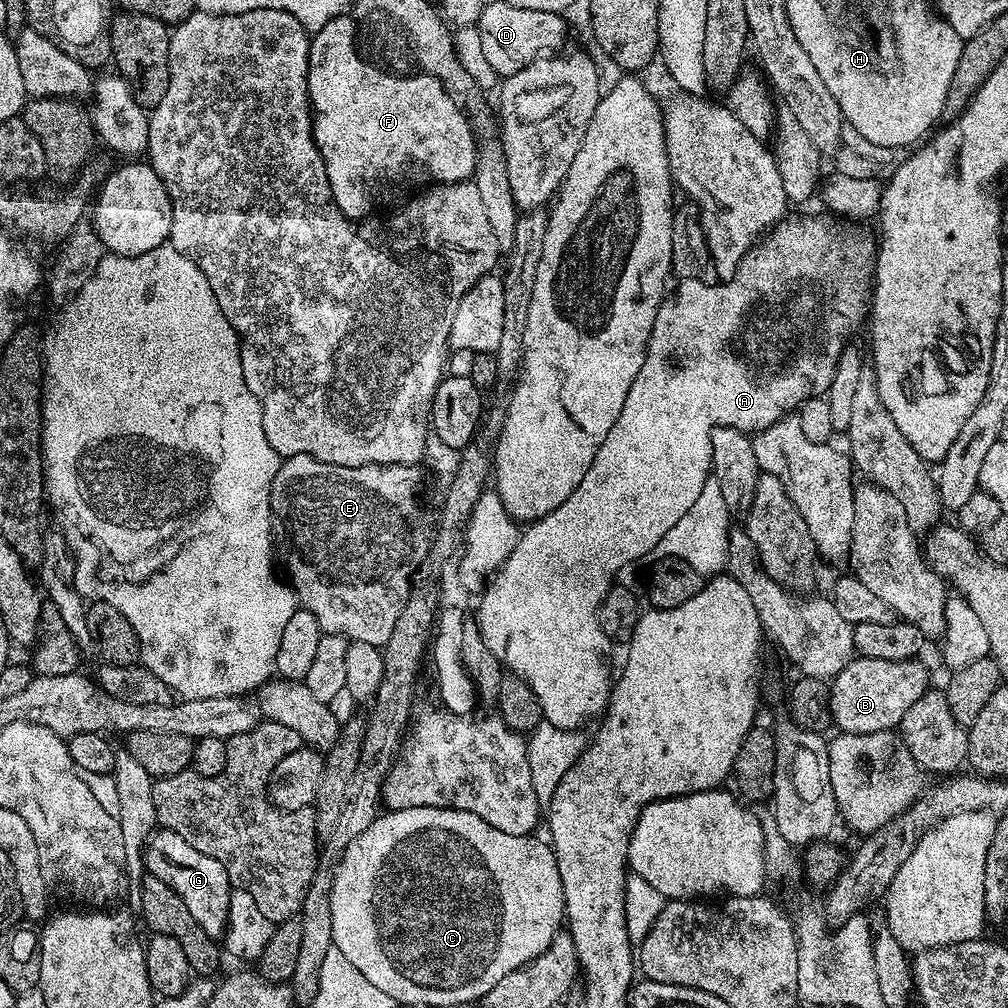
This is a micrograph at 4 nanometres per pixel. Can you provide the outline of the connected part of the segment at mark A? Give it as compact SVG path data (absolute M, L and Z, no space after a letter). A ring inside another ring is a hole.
M792 216L780 221L752 249L744 255L738 266L736 276L732 280L703 284L693 280L681 280L675 286L676 293L665 295L660 304L658 318L654 318L654 330L648 339L646 358L642 362L642 370L638 370L638 378L630 386L630 394L626 394L626 402L622 406L622 414L618 414L618 422L610 426L610 434L606 434L606 442L598 450L590 470L586 470L586 478L578 482L574 494L541 520L533 520L520 533L520 540L514 550L506 558L506 562L496 569L494 575L487 581L488 589L480 600L480 633L488 649L499 658L501 665L511 675L518 676L529 684L538 698L544 711L544 720L556 728L571 728L573 730L584 726L587 720L595 721L603 717L608 698L614 687L614 668L608 665L608 648L610 641L602 634L600 625L600 603L608 589L613 587L616 575L627 564L635 560L651 557L654 546L681 520L698 502L698 494L702 494L702 486L712 476L712 443L710 434L720 426L730 426L734 430L742 430L755 434L766 430L783 416L795 413L803 400L811 396L827 393L830 382L834 378L834 370L838 366L838 358L846 346L844 336L848 336L860 323L865 323L870 312L870 301L874 287L874 269L876 267L875 239L864 240L856 232L839 232L831 228L824 220L816 216Z

